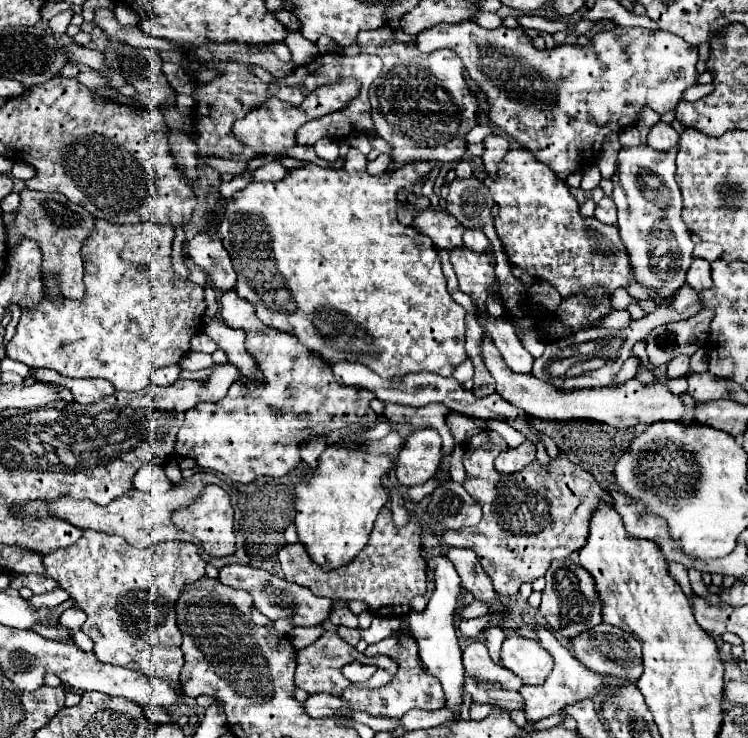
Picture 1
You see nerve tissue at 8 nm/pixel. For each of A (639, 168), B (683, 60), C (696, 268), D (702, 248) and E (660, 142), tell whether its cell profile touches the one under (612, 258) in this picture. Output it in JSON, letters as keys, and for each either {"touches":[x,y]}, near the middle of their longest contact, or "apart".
{"A":{"touches":[626,252]},"B":{"touches":[544,162]},"C":"apart","D":"apart","E":"apart"}

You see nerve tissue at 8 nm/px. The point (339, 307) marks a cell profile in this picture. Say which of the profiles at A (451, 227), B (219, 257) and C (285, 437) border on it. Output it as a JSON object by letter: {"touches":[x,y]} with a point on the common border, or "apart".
{"A":{"touches":[426,235]},"B":{"touches":[230,259]},"C":{"touches":[280,330]}}

